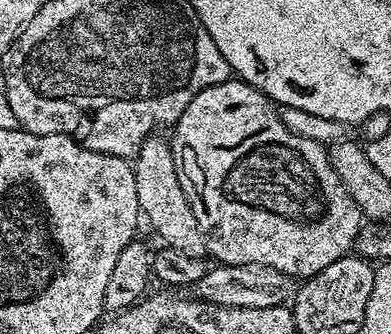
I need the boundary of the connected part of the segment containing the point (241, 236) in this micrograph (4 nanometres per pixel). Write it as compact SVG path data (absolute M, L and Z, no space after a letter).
M229 78L218 86L206 86L182 110L171 132L178 182L182 182L198 226L202 226L208 256L213 261L274 266L274 270L282 270L287 276L307 278L353 251L362 217L354 198L346 194L346 186L334 174L327 147L290 134L277 105L245 80Z

